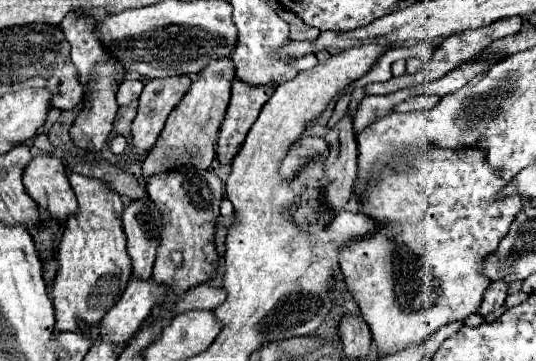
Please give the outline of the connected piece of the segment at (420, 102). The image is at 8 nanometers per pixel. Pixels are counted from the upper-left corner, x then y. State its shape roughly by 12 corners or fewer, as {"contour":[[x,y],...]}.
{"contour":[[415,96],[395,106],[395,112],[429,110],[439,96]]}

